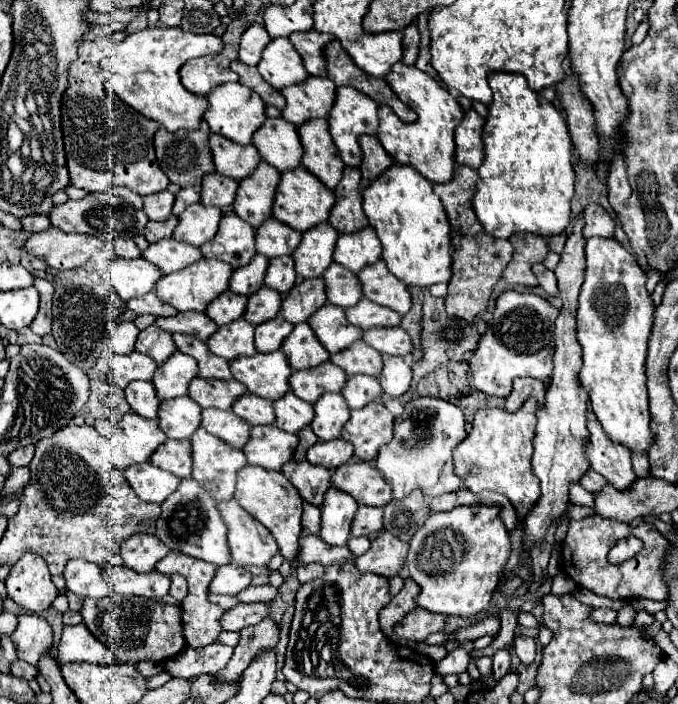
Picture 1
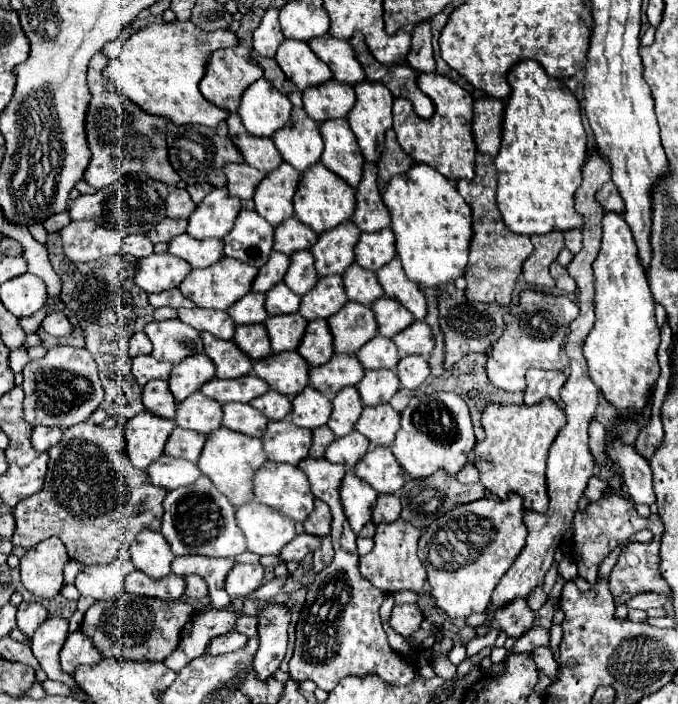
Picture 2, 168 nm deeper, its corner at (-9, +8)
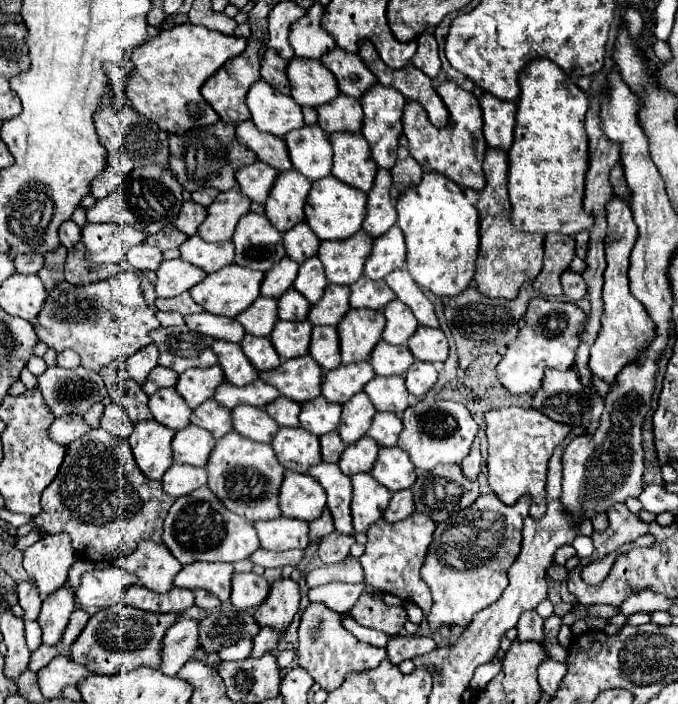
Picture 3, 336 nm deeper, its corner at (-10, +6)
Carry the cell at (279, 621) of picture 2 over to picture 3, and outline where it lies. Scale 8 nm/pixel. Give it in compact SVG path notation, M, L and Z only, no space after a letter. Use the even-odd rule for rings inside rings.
M276 580L270 588L268 598L264 600L264 604L258 606L256 612L256 622L260 626L270 626L278 632L282 632L294 618L294 614L298 612L298 604L300 604L300 588L294 580Z

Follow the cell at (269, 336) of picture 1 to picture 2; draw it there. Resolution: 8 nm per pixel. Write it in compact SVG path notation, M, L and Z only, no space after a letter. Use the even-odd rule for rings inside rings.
M299 312L267 318L265 328L269 332L273 352L295 350L305 332L305 326L307 326L307 320L303 320L303 316Z

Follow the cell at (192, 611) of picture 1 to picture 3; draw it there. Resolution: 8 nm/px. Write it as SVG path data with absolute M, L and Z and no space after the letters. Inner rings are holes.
M196 562L192 566L184 566L180 574L176 574L174 586L188 588L188 590L204 588L204 590L210 590L214 596L218 596L222 602L228 602L232 574L234 574L232 564Z

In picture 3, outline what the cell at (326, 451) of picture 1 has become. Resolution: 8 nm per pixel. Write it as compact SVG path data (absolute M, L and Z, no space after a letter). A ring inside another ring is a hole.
M364 436L344 450L338 466L346 476L352 476L352 474L358 474L358 472L370 472L374 462L376 462L378 450L380 450L378 442Z

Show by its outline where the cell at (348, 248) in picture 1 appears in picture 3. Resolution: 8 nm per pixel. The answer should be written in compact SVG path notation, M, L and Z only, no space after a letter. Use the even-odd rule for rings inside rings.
M394 224L388 234L374 240L372 254L364 266L364 276L370 280L382 280L394 270L404 268L406 264L406 244L402 238L402 230Z

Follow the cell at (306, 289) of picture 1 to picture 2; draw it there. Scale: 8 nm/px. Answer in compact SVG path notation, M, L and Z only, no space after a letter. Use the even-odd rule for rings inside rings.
M323 276L317 280L311 292L301 298L299 312L305 320L329 318L347 302L347 294L343 290L341 276Z

